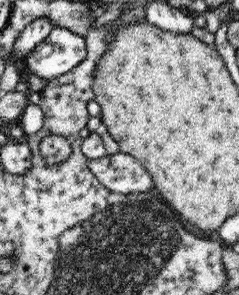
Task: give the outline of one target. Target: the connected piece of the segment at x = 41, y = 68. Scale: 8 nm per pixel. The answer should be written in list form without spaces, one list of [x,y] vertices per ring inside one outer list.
[[[55,27],[25,58],[26,70],[46,82],[68,74],[87,57],[86,41],[70,29]]]

